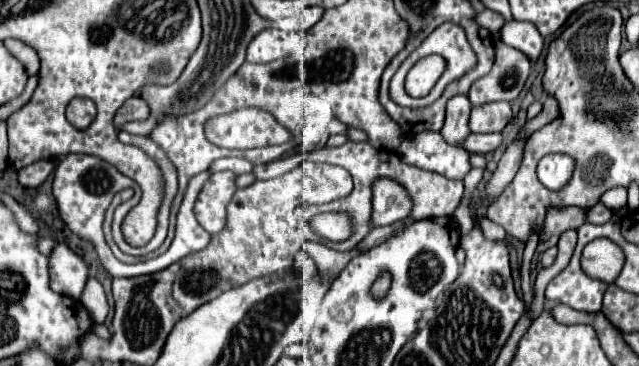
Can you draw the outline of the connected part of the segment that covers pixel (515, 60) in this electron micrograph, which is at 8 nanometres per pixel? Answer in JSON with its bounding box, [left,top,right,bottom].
[467,39,533,105]

